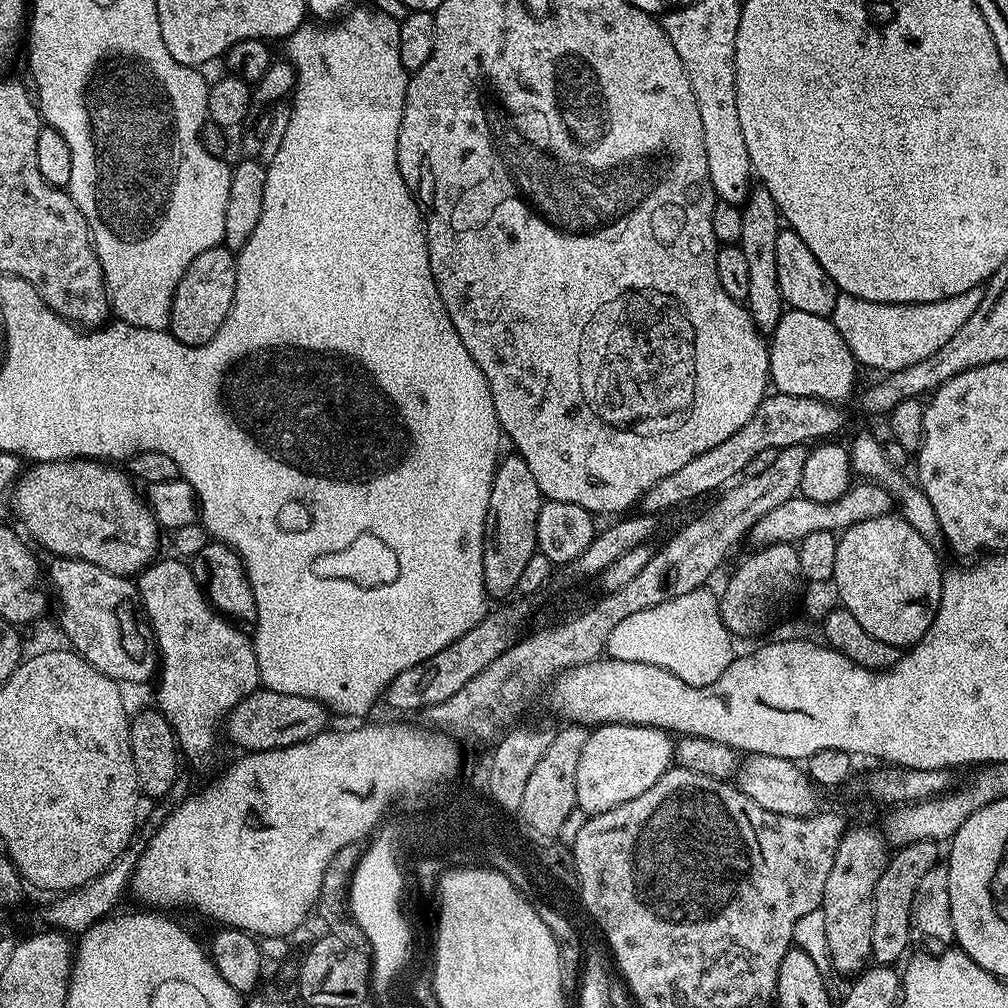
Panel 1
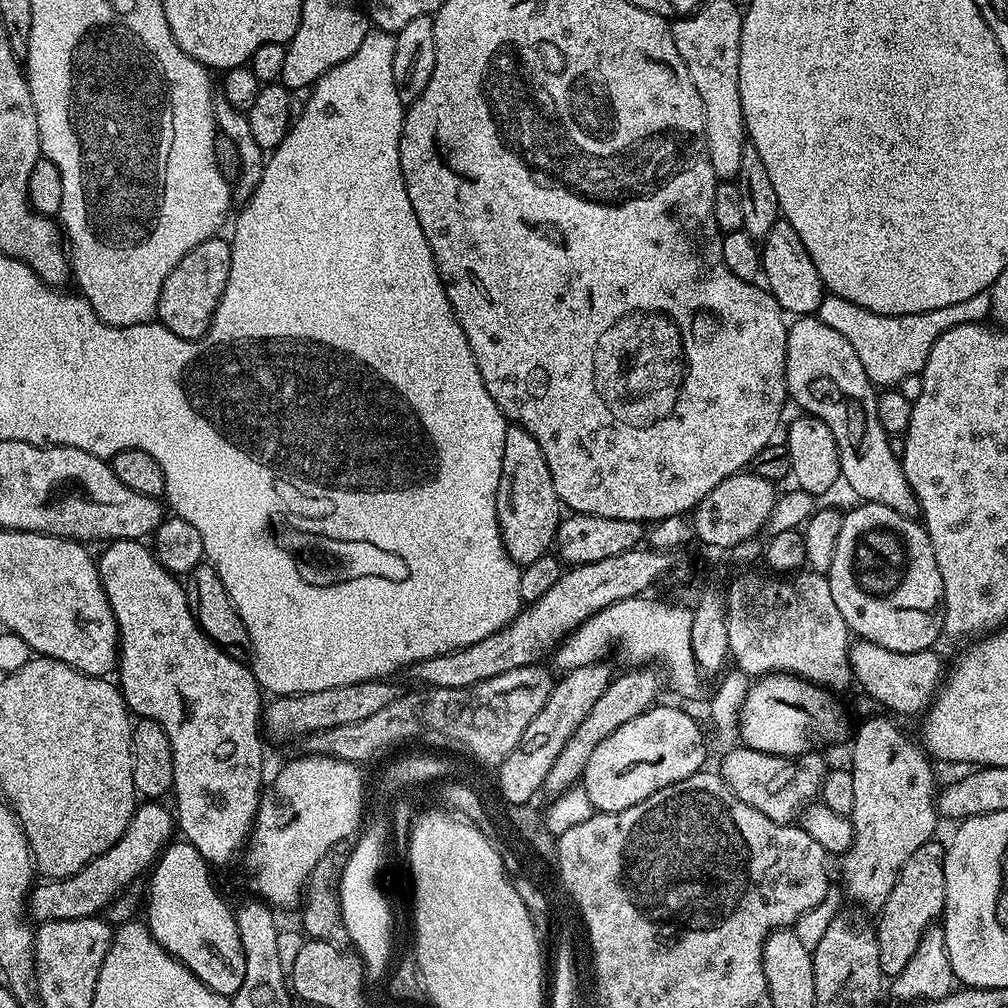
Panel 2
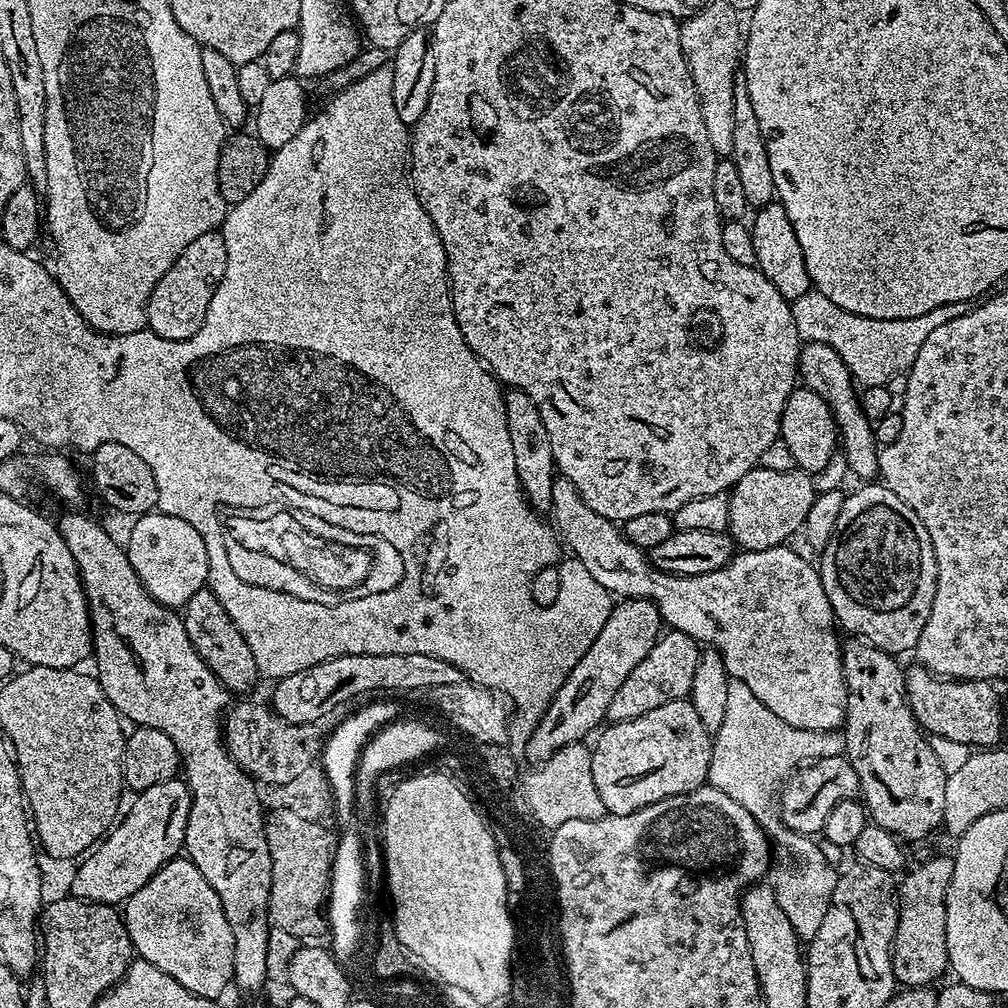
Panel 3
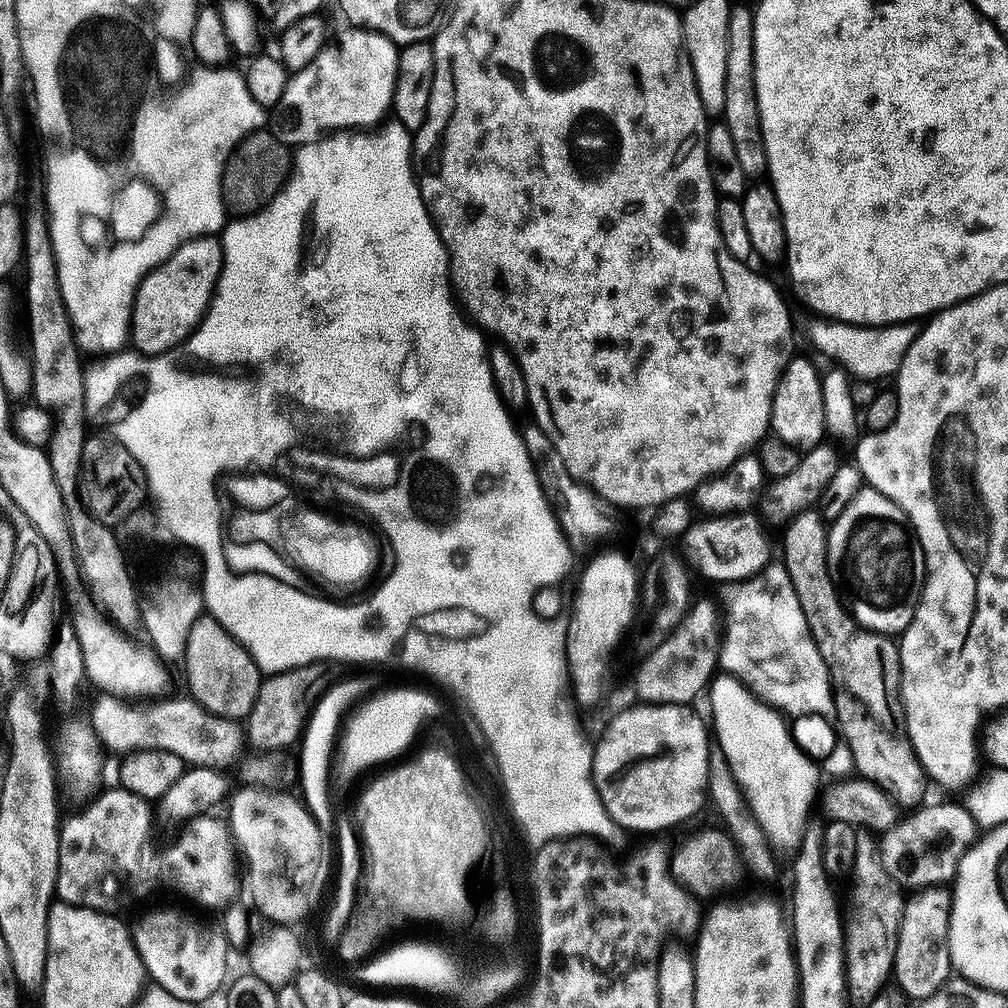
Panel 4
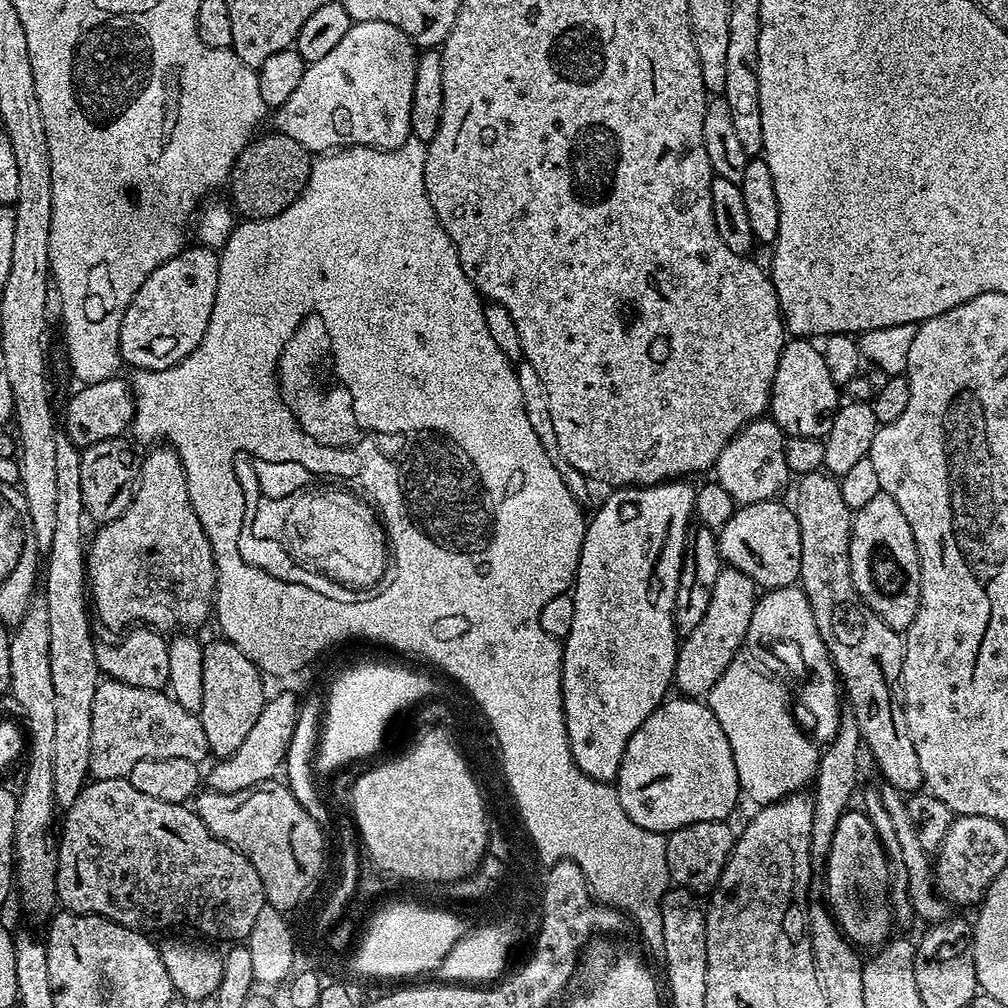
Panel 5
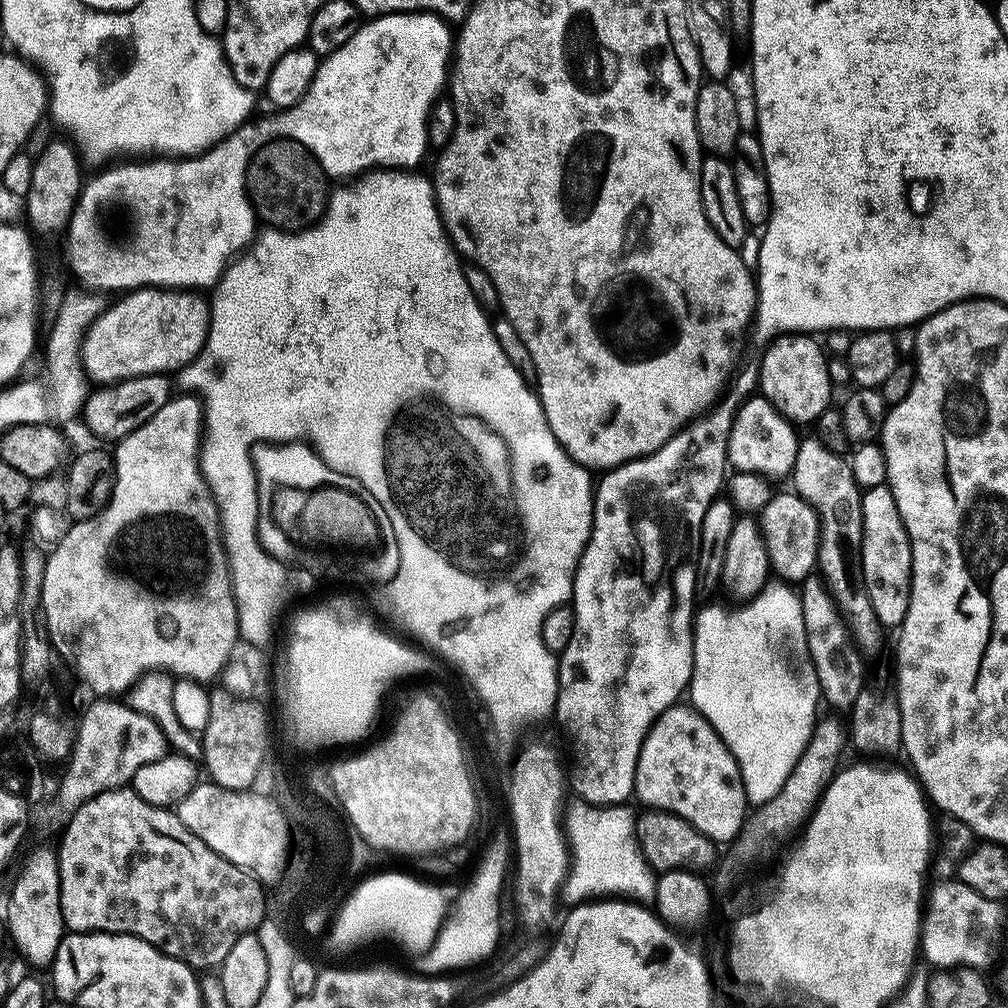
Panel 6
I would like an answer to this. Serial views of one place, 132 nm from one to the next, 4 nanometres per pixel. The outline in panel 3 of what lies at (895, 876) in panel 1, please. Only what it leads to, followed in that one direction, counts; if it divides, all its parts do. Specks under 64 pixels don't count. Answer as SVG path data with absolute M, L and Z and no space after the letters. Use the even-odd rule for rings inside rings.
M932 856L924 860L904 881L898 884L898 922L896 937L892 939L892 973L897 985L904 988L927 988L935 985L935 980L949 971L948 947L946 946L946 894L952 877L953 857Z

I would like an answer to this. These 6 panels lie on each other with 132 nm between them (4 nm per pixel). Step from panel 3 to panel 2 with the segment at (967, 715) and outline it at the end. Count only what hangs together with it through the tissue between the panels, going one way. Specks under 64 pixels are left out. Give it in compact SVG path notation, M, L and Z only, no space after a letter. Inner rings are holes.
M859 638L851 641L848 661L852 667L852 679L872 700L877 700L889 713L901 712L904 716L923 713L942 683L946 664L940 661L939 651L911 652L902 654L898 650L886 650L869 640Z

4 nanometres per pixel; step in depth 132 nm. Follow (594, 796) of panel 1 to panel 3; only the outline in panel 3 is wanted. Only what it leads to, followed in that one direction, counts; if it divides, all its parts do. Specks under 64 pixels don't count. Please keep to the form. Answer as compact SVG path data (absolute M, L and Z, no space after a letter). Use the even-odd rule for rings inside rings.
M688 698L666 702L666 706L658 706L658 710L650 710L633 720L617 720L607 726L609 728L597 738L596 745L590 748L594 786L605 813L625 816L659 800L684 796L696 788L705 787L713 737L702 726Z

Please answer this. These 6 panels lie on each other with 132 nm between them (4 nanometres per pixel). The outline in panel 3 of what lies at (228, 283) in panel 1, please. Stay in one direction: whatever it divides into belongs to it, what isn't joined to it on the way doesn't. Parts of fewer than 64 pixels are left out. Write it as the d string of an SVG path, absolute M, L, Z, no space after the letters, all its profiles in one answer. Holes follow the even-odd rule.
M223 231L198 234L198 238L194 238L194 242L190 242L182 254L178 254L178 262L174 262L174 266L170 266L170 270L158 278L146 306L147 331L158 334L158 338L163 340L194 338L194 334L202 330L202 322L206 322L206 310L210 310L210 298L214 298L214 290L218 290L222 274L226 274Z

